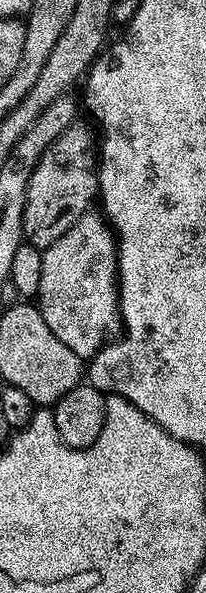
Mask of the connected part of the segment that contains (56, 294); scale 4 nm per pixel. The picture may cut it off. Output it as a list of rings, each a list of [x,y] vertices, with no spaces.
[[[87,210],[52,246],[41,249],[40,286],[36,306],[48,322],[48,330],[72,350],[72,354],[83,358],[93,358],[98,349],[107,343],[109,332],[117,333],[120,328],[118,310],[118,250],[110,225],[97,211]]]

